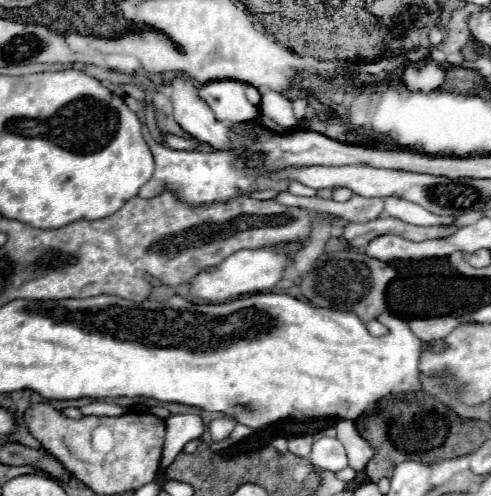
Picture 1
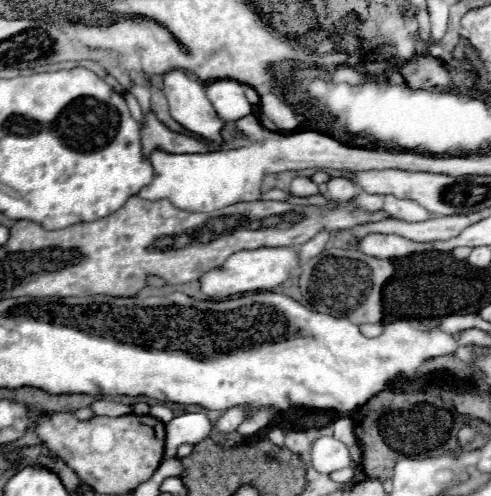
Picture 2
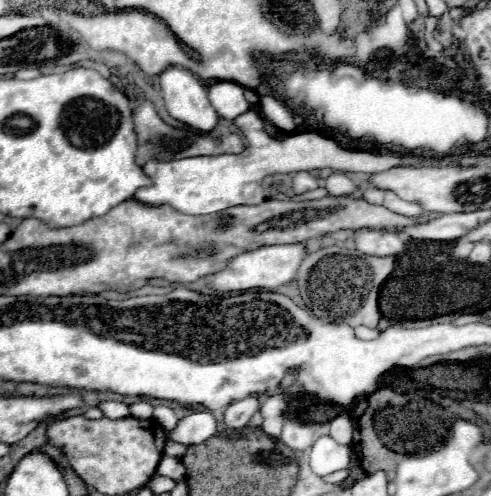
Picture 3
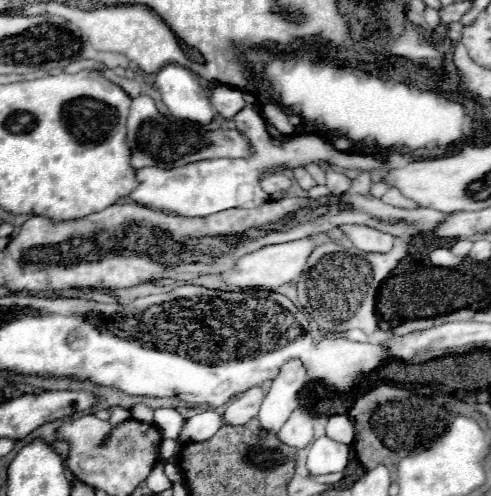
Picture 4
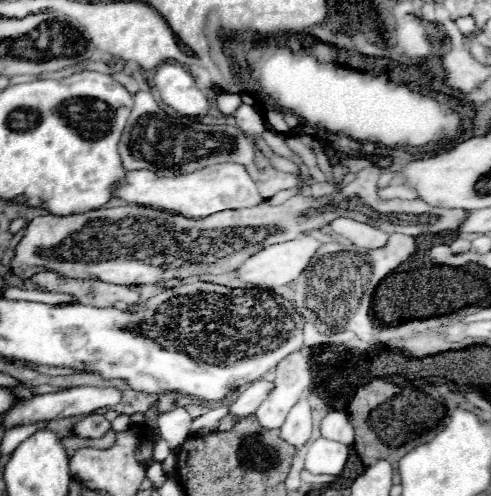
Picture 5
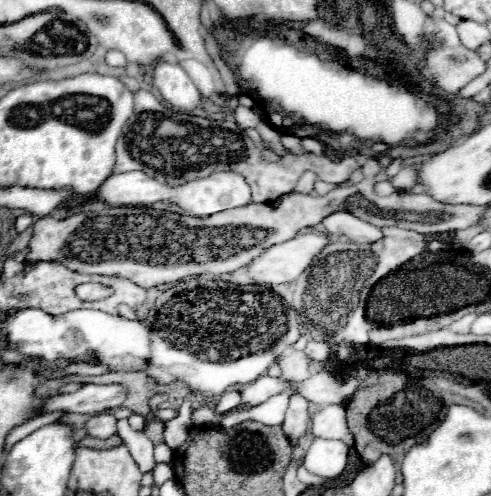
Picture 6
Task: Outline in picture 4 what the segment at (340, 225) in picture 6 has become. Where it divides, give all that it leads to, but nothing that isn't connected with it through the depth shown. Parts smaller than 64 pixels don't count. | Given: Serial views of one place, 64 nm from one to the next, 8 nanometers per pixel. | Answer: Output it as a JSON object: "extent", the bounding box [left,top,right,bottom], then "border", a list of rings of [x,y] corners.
{"extent":[338,224,394,252],"border":[[[342,224],[338,226],[348,238],[350,242],[362,250],[362,252],[388,252],[392,248],[394,236],[380,232],[376,228],[370,226],[360,226],[360,224]]]}

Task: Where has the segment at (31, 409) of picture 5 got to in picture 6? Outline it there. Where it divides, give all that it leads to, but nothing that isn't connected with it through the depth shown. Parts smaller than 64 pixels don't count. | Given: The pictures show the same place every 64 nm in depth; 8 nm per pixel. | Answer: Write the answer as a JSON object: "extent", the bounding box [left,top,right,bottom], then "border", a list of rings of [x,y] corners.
{"extent":[44,384,128,414],"border":[[[86,384],[74,394],[52,396],[44,404],[44,412],[48,414],[54,410],[66,410],[66,412],[82,412],[82,414],[100,414],[120,408],[126,396],[128,392],[122,384],[108,384],[108,386]]]}

